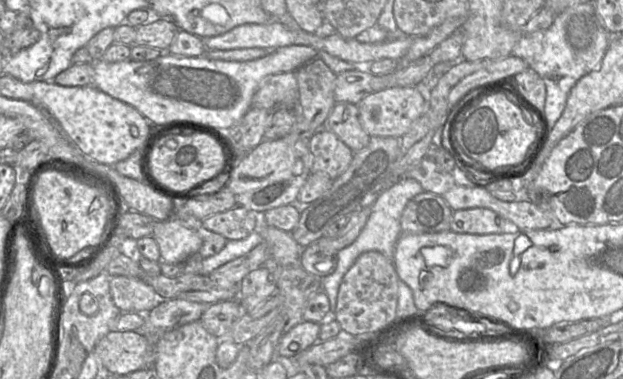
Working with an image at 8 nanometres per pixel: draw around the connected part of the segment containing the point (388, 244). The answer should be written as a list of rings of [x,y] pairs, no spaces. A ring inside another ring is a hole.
[[[403,177],[376,199],[370,208],[367,223],[360,235],[353,243],[337,252],[337,267],[335,271],[321,279],[321,289],[326,293],[329,299],[331,312],[335,313],[337,294],[343,276],[362,253],[376,250],[389,259],[393,258],[396,243],[402,235],[400,224],[402,212],[409,200],[423,192],[424,189],[422,185],[416,179]]]

